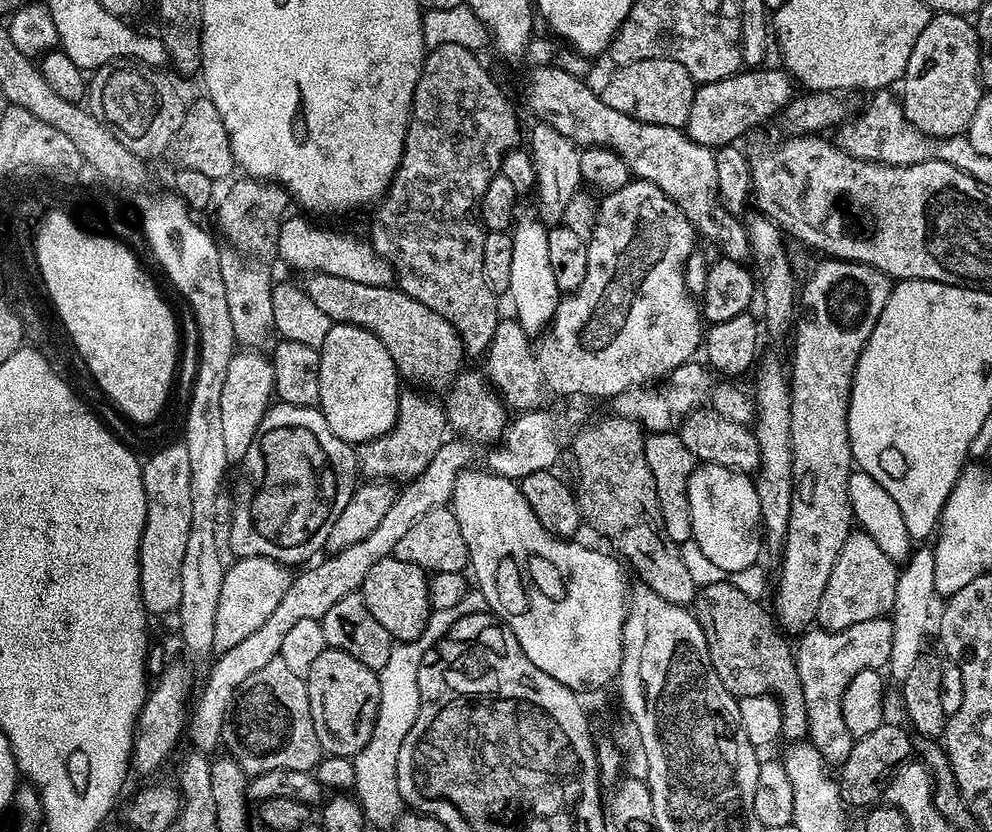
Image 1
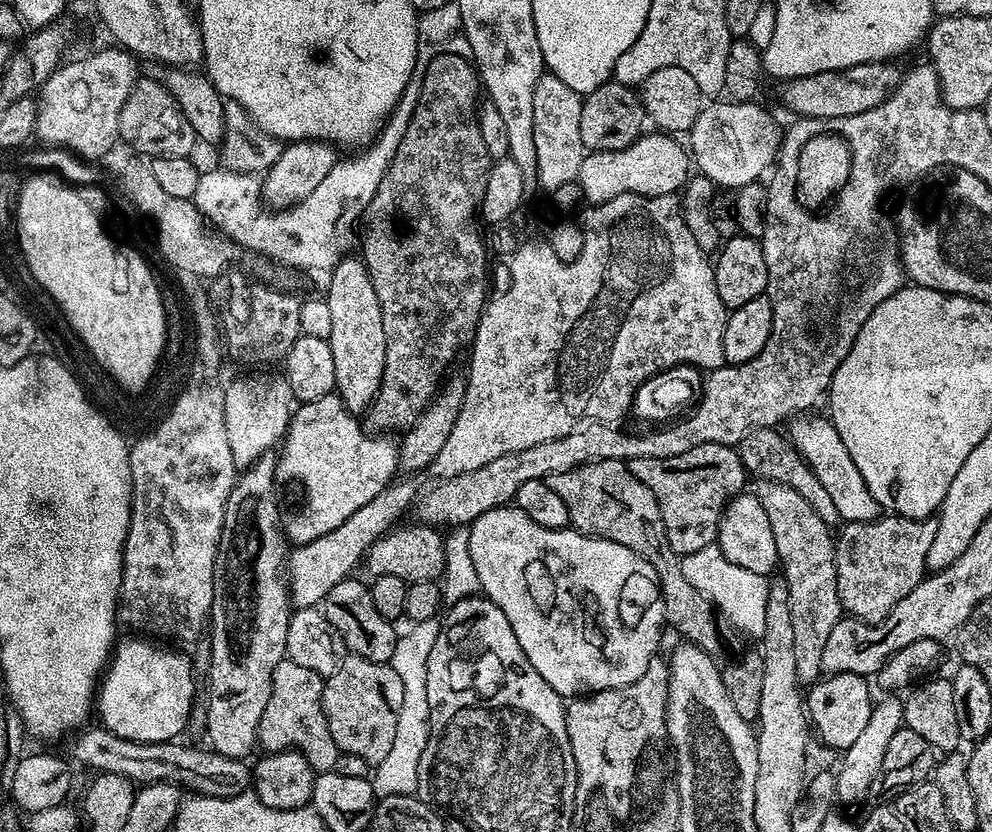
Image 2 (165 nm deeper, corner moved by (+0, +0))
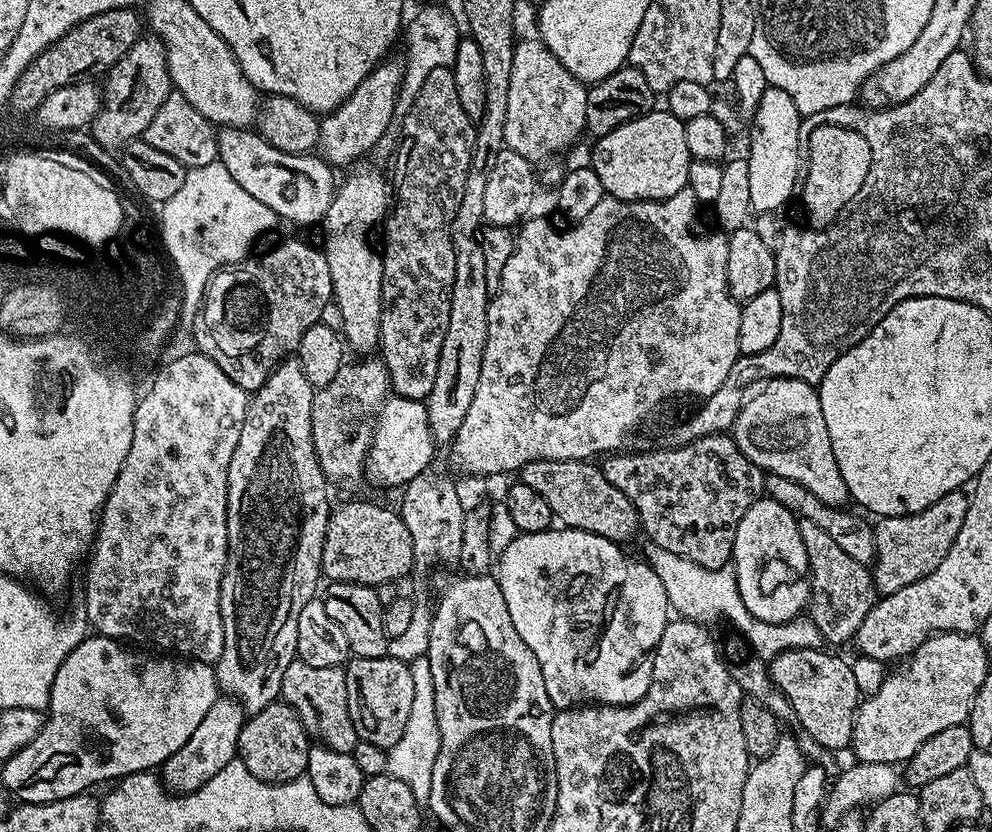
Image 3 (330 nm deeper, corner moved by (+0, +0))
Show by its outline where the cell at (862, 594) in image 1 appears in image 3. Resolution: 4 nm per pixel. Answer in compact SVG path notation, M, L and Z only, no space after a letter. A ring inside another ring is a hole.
M958 491L942 494L934 506L921 512L883 517L875 525L876 559L870 568L877 593L889 596L894 590L902 590L902 586L910 586L910 582L918 582L918 578L926 578L926 574L946 558L950 546L954 546L954 538L958 538L958 530L962 530L967 509L968 496Z

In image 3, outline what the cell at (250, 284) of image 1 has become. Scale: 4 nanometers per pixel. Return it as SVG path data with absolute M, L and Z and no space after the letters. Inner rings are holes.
M385 59L366 78L362 78L354 94L346 102L327 113L320 122L320 142L318 152L327 163L355 165L371 148L375 149L381 137L392 127L392 116L397 115L396 99L400 93L400 83L404 80L404 66L399 59Z

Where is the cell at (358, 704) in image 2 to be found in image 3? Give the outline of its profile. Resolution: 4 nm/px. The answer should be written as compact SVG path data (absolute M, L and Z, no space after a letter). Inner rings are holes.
M387 654L378 658L349 659L344 668L346 674L346 702L350 706L350 722L354 722L354 730L366 745L387 750L402 738L402 730L406 730L406 722L410 718L410 706L414 703L414 678L410 678L410 667Z

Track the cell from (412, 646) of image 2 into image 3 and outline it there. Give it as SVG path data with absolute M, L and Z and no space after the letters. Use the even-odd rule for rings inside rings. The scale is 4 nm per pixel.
M427 655L418 657L410 664L410 678L414 678L414 703L410 706L410 718L406 722L406 730L402 730L402 738L387 749L387 775L398 778L398 782L406 782L410 786L410 794L420 805L427 805L430 798L430 782L434 778L434 762L438 762L440 735L438 734L438 710L434 706L434 674L430 674L430 662Z

